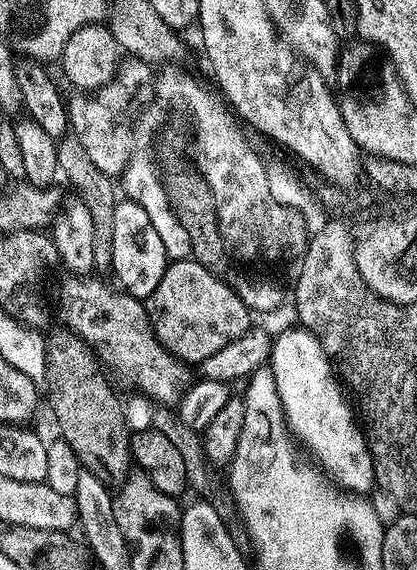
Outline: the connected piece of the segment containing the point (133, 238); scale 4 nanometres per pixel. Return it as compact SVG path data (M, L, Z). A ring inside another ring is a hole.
M126 199L116 200L113 211L113 251L109 255L109 261L122 292L140 299L153 295L157 283L161 283L161 275L165 275L169 258L165 243L153 228L145 207Z

